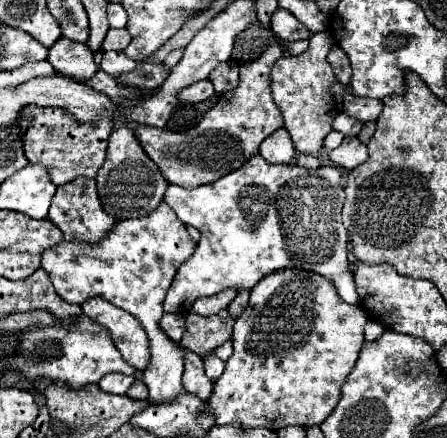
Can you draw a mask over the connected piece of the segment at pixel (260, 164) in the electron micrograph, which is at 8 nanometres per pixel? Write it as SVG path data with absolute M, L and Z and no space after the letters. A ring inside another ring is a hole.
M254 154L240 170L226 174L224 178L204 184L200 188L180 188L170 184L164 202L176 212L184 224L192 224L200 230L200 240L194 254L178 268L172 286L164 300L164 312L184 314L196 298L214 296L224 288L254 288L254 284L270 272L284 268L302 268L322 274L332 280L340 298L344 302L356 304L356 284L354 276L348 272L346 244L348 234L340 220L340 210L344 204L342 174L336 166L322 166L316 170L306 170L294 164L270 164L260 154Z

